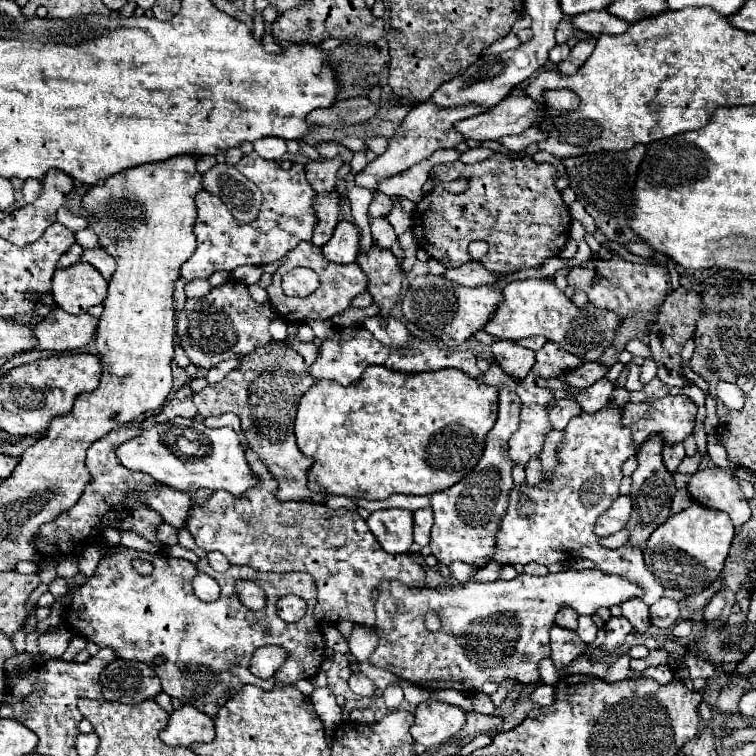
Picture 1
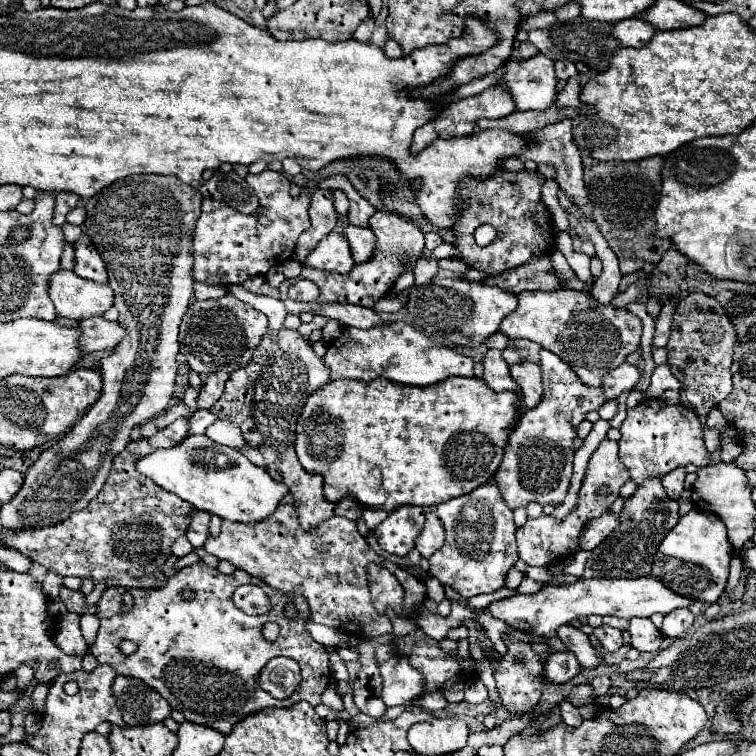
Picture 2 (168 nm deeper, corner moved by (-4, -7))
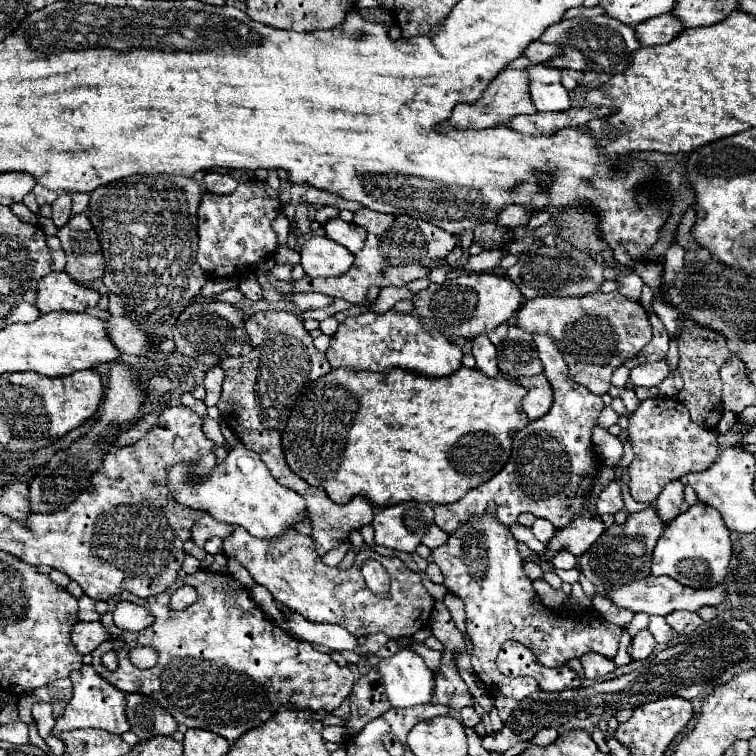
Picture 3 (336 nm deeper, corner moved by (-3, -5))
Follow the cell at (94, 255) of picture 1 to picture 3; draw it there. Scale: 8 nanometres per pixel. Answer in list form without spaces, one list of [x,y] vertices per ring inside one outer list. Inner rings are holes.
[[[74,214],[56,234],[66,252],[66,272],[74,280],[96,280],[104,274],[104,256],[88,214]]]

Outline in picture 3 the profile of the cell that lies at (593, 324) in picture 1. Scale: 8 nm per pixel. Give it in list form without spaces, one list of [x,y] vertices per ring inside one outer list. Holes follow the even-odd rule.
[[[594,292],[582,298],[534,298],[518,310],[516,324],[526,332],[552,336],[564,352],[572,380],[598,396],[608,392],[612,372],[628,358],[634,358],[652,340],[646,310],[640,302],[624,298],[620,292]]]

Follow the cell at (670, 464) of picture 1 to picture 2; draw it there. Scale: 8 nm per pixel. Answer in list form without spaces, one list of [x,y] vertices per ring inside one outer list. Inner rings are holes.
[[[677,468],[677,470],[671,470],[669,474],[665,474],[665,478],[661,478],[661,484],[665,486],[665,492],[669,498],[679,498],[681,492],[683,492],[683,480],[685,480],[685,468]]]

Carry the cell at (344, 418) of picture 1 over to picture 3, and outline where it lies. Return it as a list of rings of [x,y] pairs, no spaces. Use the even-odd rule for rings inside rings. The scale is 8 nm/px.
[[[462,366],[460,372],[454,372],[452,376],[440,376],[440,380],[432,380],[426,376],[416,376],[414,372],[400,372],[400,368],[386,368],[384,372],[348,372],[348,368],[334,368],[322,378],[314,380],[294,402],[286,428],[282,432],[282,448],[286,464],[296,472],[302,480],[306,480],[310,486],[324,488],[328,498],[336,504],[348,504],[354,496],[364,496],[370,500],[374,507],[384,508],[392,506],[404,500],[416,500],[416,502],[434,502],[434,504],[452,504],[460,500],[468,490],[484,484],[492,476],[496,476],[504,464],[510,458],[512,448],[512,436],[528,424],[526,412],[520,406],[520,400],[526,396],[526,388],[518,384],[516,380],[510,380],[506,376],[484,376],[476,368]]]

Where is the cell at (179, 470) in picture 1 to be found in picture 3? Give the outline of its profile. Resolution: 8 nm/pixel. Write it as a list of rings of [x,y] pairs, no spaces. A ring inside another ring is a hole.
[[[238,442],[226,456],[222,464],[216,464],[206,482],[186,484],[190,480],[188,462],[176,464],[168,472],[168,488],[174,492],[180,504],[186,504],[194,510],[204,510],[212,514],[218,522],[234,524],[246,528],[256,538],[276,538],[282,536],[294,524],[308,520],[306,502],[294,490],[280,486],[270,470],[264,466],[260,456],[248,450],[242,442]]]

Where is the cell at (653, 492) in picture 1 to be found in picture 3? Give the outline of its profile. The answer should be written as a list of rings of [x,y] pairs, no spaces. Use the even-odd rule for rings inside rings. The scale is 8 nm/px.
[[[646,508],[638,514],[630,514],[624,524],[620,526],[612,524],[610,528],[606,528],[604,534],[590,546],[590,550],[578,558],[578,564],[586,574],[586,578],[598,590],[608,590],[614,586],[624,586],[624,584],[632,584],[636,580],[648,578],[652,552],[662,530],[664,530],[664,524],[660,522],[654,508]]]

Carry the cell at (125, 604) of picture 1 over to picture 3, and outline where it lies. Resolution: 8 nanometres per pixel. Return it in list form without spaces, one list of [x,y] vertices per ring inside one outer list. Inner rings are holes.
[[[198,570],[196,574],[186,576],[184,584],[192,586],[196,590],[198,598],[192,606],[188,606],[180,612],[172,612],[168,608],[170,592],[162,592],[160,596],[150,596],[148,600],[144,600],[144,598],[140,600],[138,596],[132,596],[130,592],[122,592],[118,596],[114,596],[112,600],[108,600],[108,612],[102,616],[100,622],[110,632],[110,636],[122,639],[126,644],[117,651],[120,668],[116,672],[108,672],[100,660],[102,654],[114,651],[114,638],[106,640],[92,652],[92,656],[94,656],[92,666],[106,682],[110,682],[112,686],[116,686],[122,692],[144,694],[144,696],[154,698],[178,722],[186,724],[188,728],[202,728],[202,730],[216,732],[222,738],[226,738],[230,744],[236,742],[248,730],[268,722],[280,706],[290,706],[294,710],[308,708],[314,712],[326,710],[328,714],[332,714],[350,696],[352,686],[354,686],[352,670],[348,666],[344,666],[344,668],[338,666],[328,654],[322,654],[316,648],[312,648],[308,642],[300,642],[294,636],[280,630],[274,622],[270,622],[270,618],[252,600],[250,592],[238,580],[234,580],[230,574],[224,576],[224,574],[214,574],[210,570]],[[122,600],[130,600],[134,604],[148,608],[156,618],[154,624],[144,628],[142,632],[123,632],[120,628],[116,628],[112,622],[112,614],[114,614],[116,604]],[[136,646],[158,648],[158,652],[160,652],[158,664],[150,670],[134,668],[128,658],[128,650],[136,648]]]

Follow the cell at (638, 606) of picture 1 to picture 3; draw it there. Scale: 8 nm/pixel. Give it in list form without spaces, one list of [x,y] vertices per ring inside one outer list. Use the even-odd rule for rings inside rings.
[[[642,630],[632,638],[632,660],[646,660],[652,652],[654,652],[654,636],[650,634],[650,630]]]

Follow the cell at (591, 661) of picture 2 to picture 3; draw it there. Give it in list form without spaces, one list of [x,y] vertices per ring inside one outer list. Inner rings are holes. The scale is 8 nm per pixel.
[[[586,654],[586,656],[580,658],[580,662],[584,666],[584,672],[586,672],[588,680],[602,678],[602,676],[606,676],[606,674],[616,670],[614,660],[608,660],[608,658],[600,656],[600,654]]]

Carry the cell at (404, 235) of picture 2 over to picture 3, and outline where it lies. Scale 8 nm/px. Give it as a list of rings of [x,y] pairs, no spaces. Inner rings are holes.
[[[360,208],[354,212],[354,222],[366,228],[366,244],[360,252],[356,252],[356,260],[352,268],[338,278],[308,278],[296,280],[292,284],[292,292],[320,292],[332,298],[344,298],[352,304],[370,306],[366,300],[366,292],[370,286],[406,286],[412,280],[424,278],[438,264],[446,262],[446,256],[460,244],[460,240],[426,220],[416,220],[412,216],[400,214],[380,214],[368,208]]]

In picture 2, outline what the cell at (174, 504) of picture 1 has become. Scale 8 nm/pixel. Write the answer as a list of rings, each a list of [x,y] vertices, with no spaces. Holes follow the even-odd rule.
[[[191,510],[189,512],[189,528],[187,528],[187,538],[193,544],[193,548],[201,548],[209,536],[209,514],[201,510]]]

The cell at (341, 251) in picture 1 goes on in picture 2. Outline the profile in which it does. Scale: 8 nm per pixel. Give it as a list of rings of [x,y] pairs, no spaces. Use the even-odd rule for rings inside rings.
[[[331,232],[307,256],[305,264],[311,266],[311,268],[317,268],[317,270],[347,274],[353,268],[355,262],[351,258],[349,242],[345,242],[345,236],[337,234],[337,232]]]

